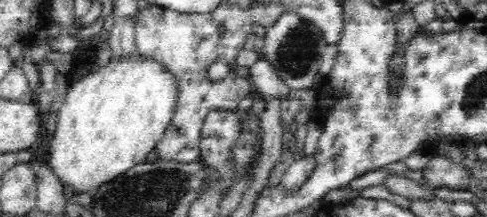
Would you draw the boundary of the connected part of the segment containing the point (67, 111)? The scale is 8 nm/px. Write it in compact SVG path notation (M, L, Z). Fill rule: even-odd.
M137 47L126 54L112 53L105 65L95 67L91 73L75 79L63 95L63 103L57 109L56 131L49 149L50 166L63 184L70 183L73 189L86 190L90 185L97 187L114 175L145 162L151 149L157 148L157 143L165 137L173 123L179 93L179 76L155 54L141 52Z

